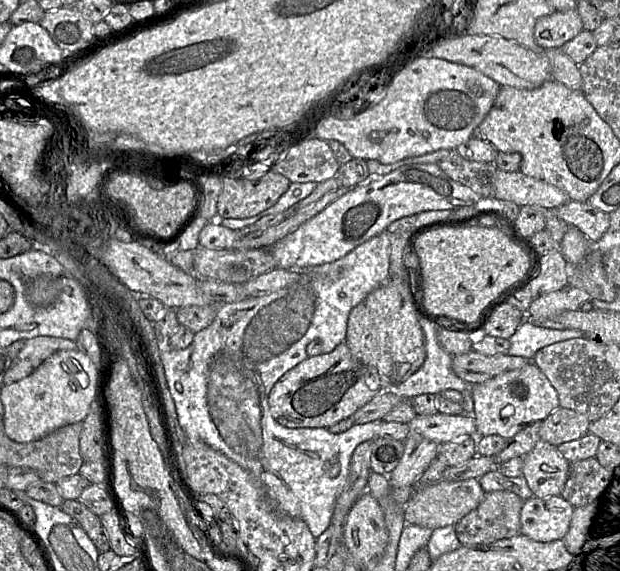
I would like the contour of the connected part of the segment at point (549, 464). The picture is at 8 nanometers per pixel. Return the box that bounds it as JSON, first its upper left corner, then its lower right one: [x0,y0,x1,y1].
[523,442,570,498]

